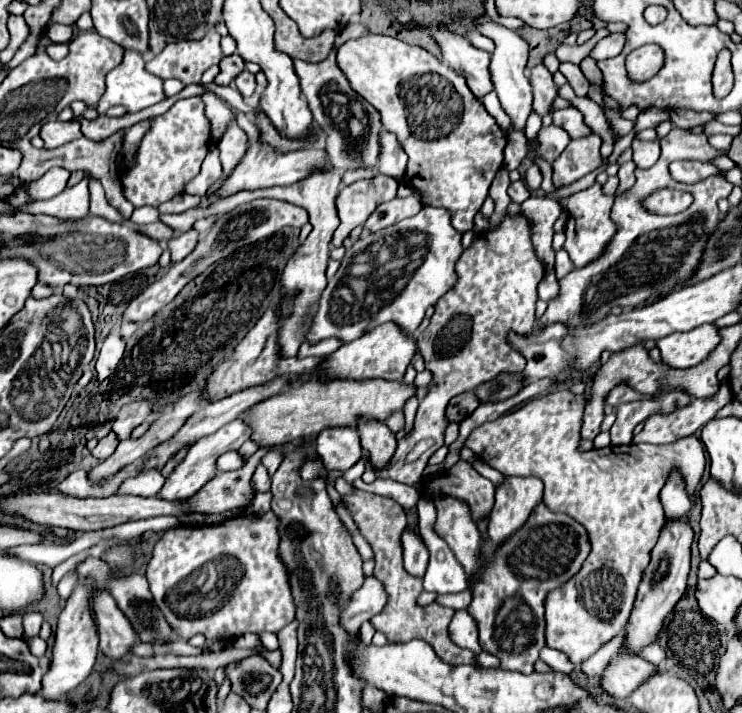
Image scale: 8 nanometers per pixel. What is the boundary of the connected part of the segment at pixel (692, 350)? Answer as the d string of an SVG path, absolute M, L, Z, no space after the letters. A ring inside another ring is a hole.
M699 325L685 333L671 333L657 341L661 361L669 367L693 367L701 363L721 341L717 327Z

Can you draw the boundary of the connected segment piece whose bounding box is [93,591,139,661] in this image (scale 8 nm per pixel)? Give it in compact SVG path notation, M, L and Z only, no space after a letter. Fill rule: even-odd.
M101 591L93 597L93 611L99 625L101 651L113 661L119 661L123 655L131 653L133 645L139 643L137 631L131 621L117 609L113 597L107 591Z

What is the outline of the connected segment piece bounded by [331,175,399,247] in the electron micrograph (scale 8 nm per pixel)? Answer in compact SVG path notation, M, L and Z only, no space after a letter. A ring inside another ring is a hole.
M375 175L347 185L337 197L341 225L333 233L333 247L339 247L357 225L363 225L379 203L391 201L397 195L397 187L397 179L387 175Z

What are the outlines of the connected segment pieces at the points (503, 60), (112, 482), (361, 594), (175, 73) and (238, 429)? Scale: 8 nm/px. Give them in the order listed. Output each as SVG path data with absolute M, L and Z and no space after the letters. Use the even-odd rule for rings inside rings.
M481 17L477 19L477 25L479 25L479 33L487 35L489 39L493 39L493 43L497 45L495 47L495 53L491 55L491 75L493 75L493 83L495 83L495 91L499 95L499 101L505 109L505 113L511 117L511 123L517 131L525 129L525 121L531 113L531 101L533 101L533 95L531 95L531 83L529 83L529 77L527 77L527 71L525 71L525 63L527 63L527 53L529 53L529 45L511 29L491 21L489 17Z
M141 461L127 465L123 471L119 471L117 475L113 475L113 477L107 479L107 481L91 483L91 481L87 479L87 471L79 469L79 471L73 471L67 479L61 481L61 483L57 485L57 491L81 498L109 497L109 495L117 493L117 487L121 485L123 479L127 479L127 477L135 477L139 471L141 471Z
M367 577L363 587L353 593L351 601L345 605L341 613L341 625L349 629L349 633L359 631L361 624L380 613L387 603L387 593L381 581L375 577Z
M217 31L199 41L181 39L169 43L159 55L145 63L145 69L161 79L179 79L183 85L201 83L203 71L221 61L221 35Z
M241 417L233 419L229 425L223 425L217 433L213 433L213 435L209 435L209 437L203 437L201 441L197 441L197 443L189 449L187 457L175 467L175 471L171 473L171 477L165 481L163 489L159 491L159 497L161 497L161 499L169 499L169 501L191 497L191 495L197 493L211 477L217 475L215 459L217 459L221 453L225 453L225 451L239 449L249 437L251 437L251 427L249 427Z

